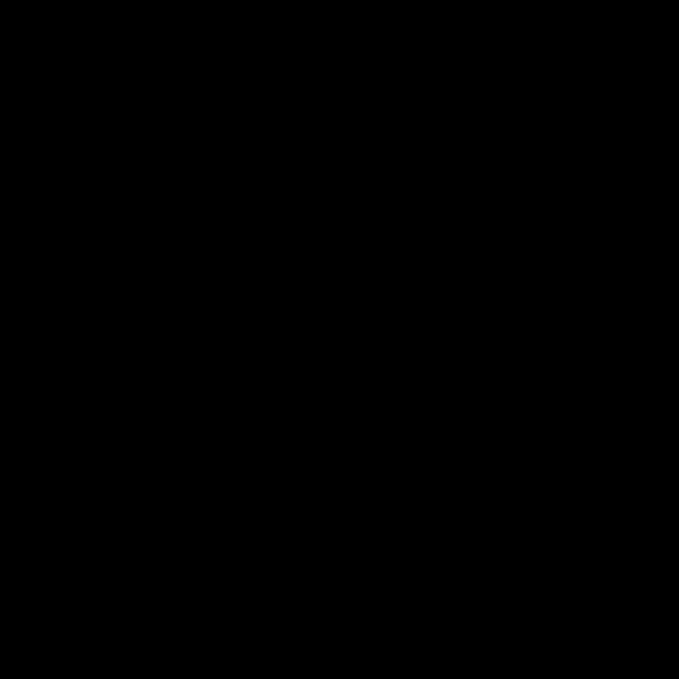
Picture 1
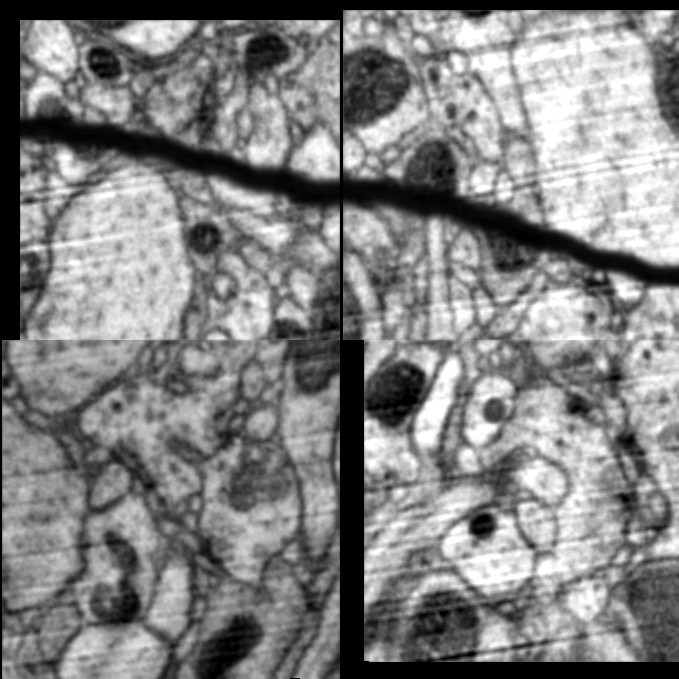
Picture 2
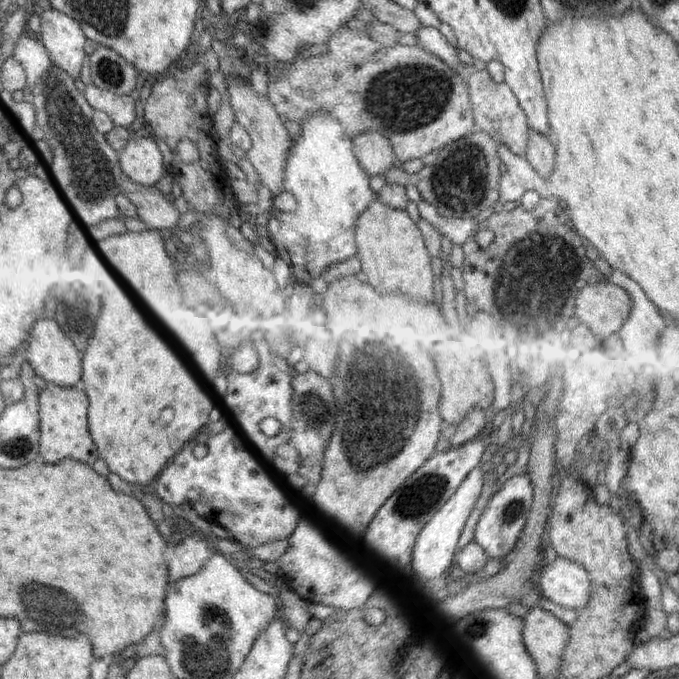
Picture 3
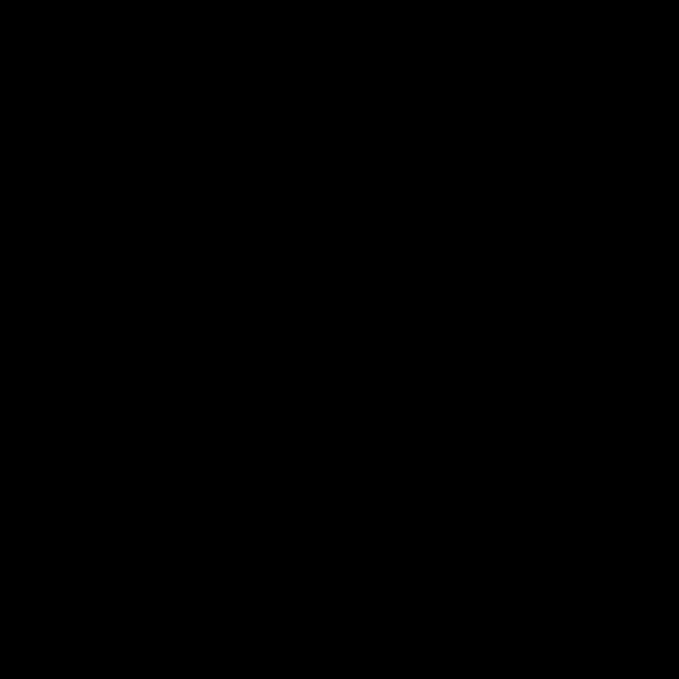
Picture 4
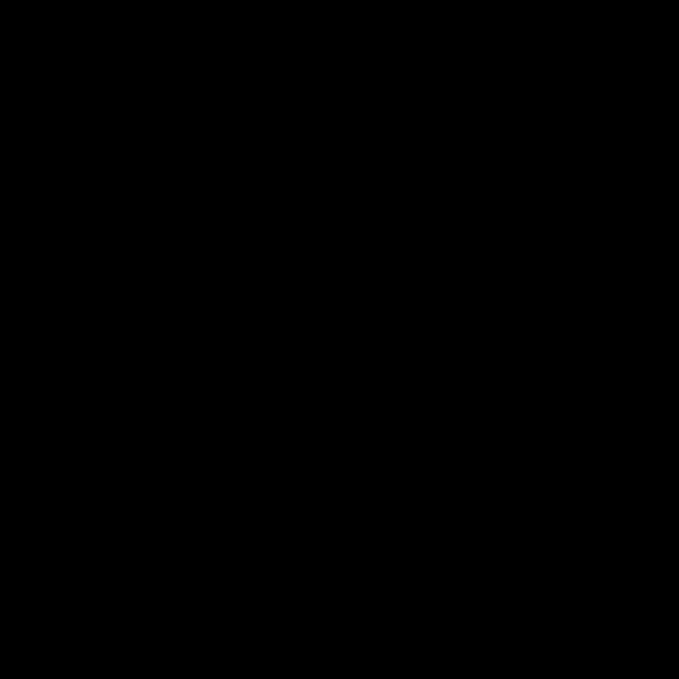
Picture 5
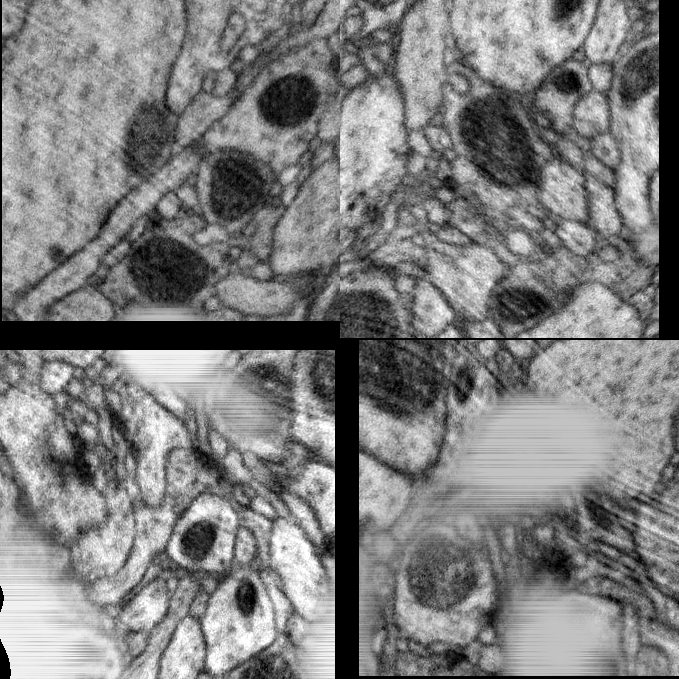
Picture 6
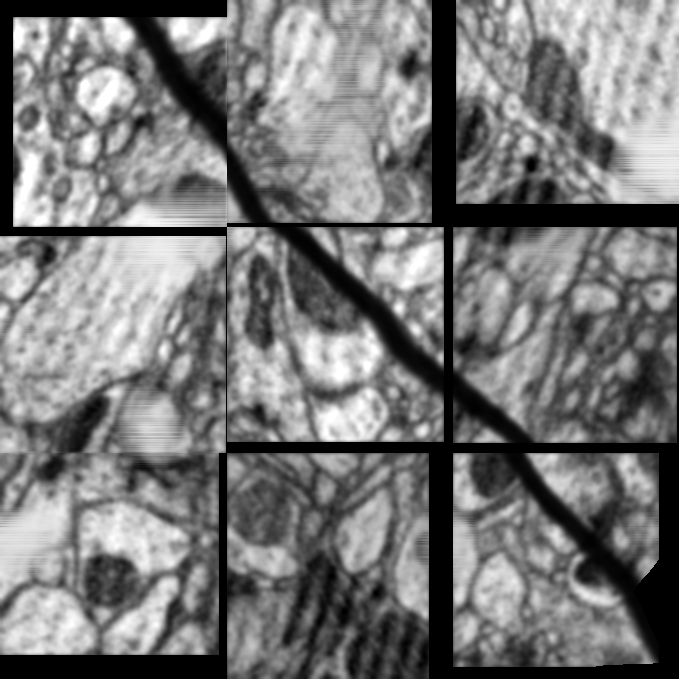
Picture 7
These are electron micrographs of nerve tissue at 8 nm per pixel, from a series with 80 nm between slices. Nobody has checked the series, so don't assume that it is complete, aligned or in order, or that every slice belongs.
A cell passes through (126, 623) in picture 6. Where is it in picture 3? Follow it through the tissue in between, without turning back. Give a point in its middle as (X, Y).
(566, 584)

